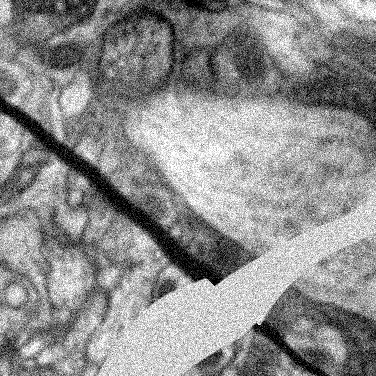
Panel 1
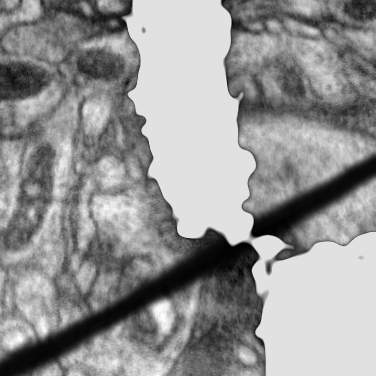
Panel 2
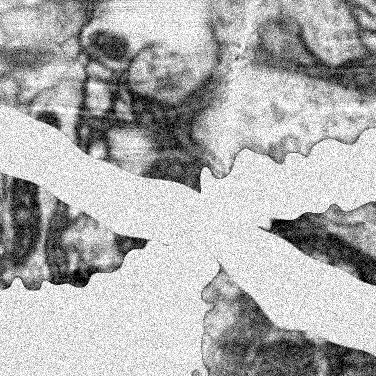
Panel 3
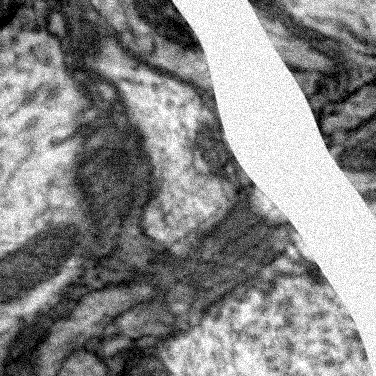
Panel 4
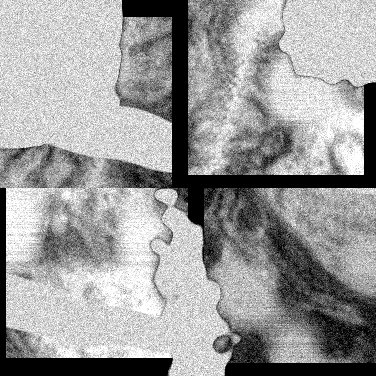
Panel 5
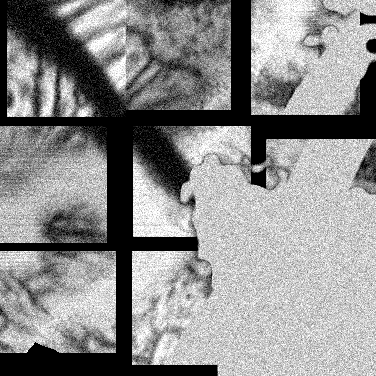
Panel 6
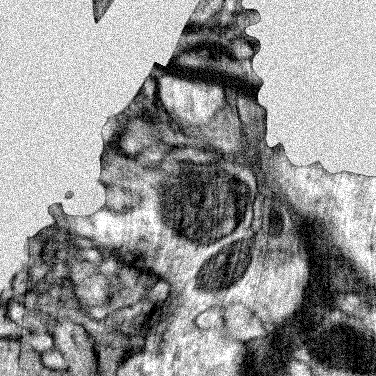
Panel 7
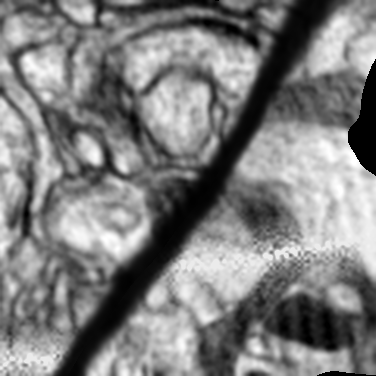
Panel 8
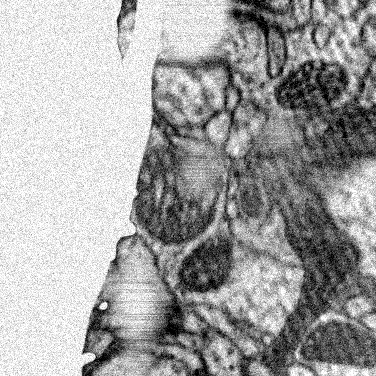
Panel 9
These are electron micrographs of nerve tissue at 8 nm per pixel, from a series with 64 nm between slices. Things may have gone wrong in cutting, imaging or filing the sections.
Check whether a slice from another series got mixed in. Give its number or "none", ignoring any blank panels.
4

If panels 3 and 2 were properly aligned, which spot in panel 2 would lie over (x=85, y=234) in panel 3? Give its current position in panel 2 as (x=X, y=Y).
(x=101, y=206)

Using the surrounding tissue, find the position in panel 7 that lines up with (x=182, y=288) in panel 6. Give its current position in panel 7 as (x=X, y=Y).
(x=187, y=346)

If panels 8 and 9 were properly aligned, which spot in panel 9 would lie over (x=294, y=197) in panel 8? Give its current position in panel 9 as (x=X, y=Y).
(x=342, y=231)

